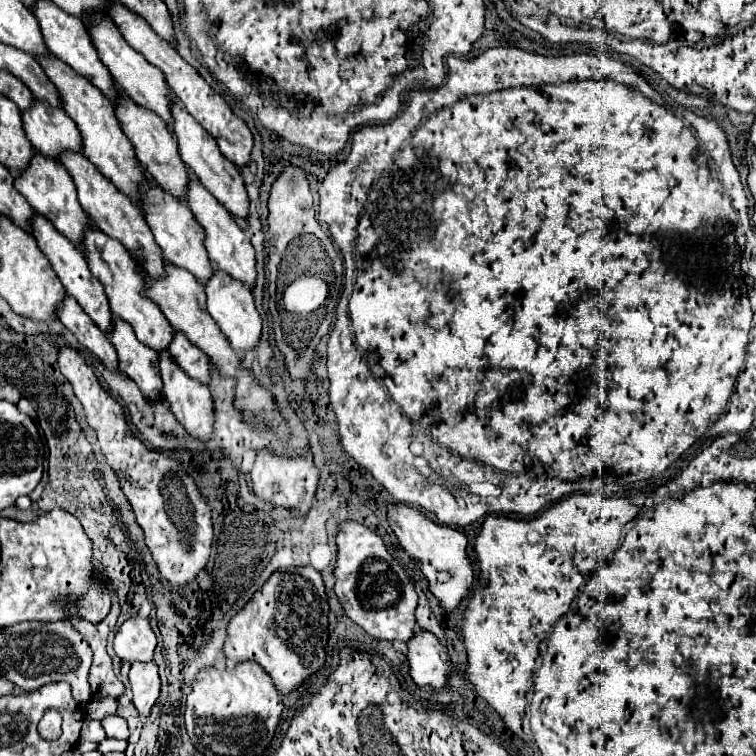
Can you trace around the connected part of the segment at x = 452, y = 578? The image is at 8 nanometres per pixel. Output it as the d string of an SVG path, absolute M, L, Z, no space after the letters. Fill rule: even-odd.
M389 503L387 505L387 521L395 531L401 547L417 561L419 569L429 581L431 593L439 599L445 613L451 613L461 599L467 595L473 583L473 567L467 557L467 537L453 527L437 525L429 517L425 517L419 509L405 503Z

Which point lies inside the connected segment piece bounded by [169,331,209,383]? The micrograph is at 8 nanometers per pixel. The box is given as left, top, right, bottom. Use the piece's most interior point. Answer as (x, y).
(194, 362)

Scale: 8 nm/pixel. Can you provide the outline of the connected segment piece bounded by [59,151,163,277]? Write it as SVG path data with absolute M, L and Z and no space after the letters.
M63 151L59 155L59 161L63 163L63 167L69 171L69 175L75 181L77 193L79 193L79 203L83 207L83 211L87 213L87 217L91 219L93 225L97 225L99 229L105 231L105 235L121 241L125 245L127 251L137 253L139 257L145 259L145 269L159 277L163 275L163 259L161 259L161 251L159 247L155 247L155 239L151 235L151 229L147 227L143 213L137 209L137 205L121 191L117 191L115 185L111 185L111 181L99 173L99 169L85 157L83 151Z

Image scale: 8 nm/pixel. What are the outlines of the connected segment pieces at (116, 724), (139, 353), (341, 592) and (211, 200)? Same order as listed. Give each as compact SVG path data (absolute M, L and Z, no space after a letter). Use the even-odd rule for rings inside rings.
M107 715L101 721L105 733L109 739L129 739L129 729L125 719L119 719L119 715Z
M113 317L111 321L109 341L117 351L119 369L127 373L149 399L159 397L163 385L159 379L157 353L151 347L143 345L135 337L131 325L123 323L123 319L119 317Z
M343 521L339 525L337 537L337 561L335 561L335 593L351 621L363 627L375 639L393 641L399 639L407 643L407 639L415 633L415 607L417 593L413 589L413 581L399 565L397 559L391 557L383 539L371 531L369 527L357 521Z
M195 175L187 183L185 201L187 201L191 213L195 215L195 221L205 231L205 241L203 243L205 243L205 249L209 253L209 259L213 263L217 263L219 269L227 271L229 275L233 275L235 279L239 279L247 287L251 287L253 281L255 281L255 249L251 247L247 233L237 225L233 215L199 183L199 179Z

